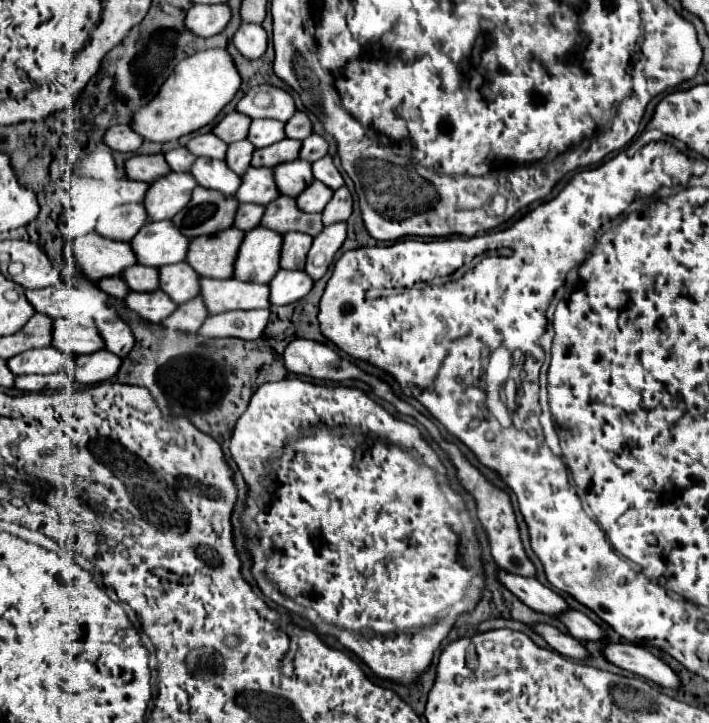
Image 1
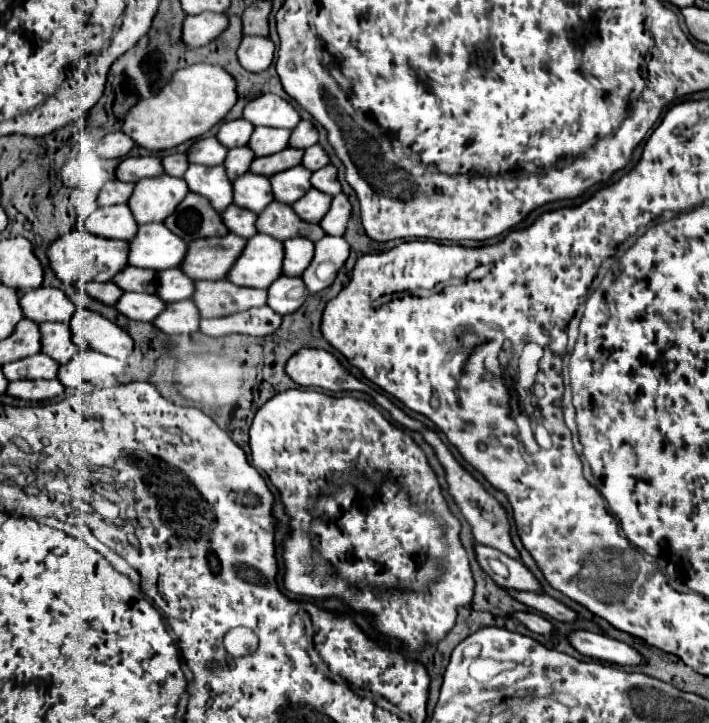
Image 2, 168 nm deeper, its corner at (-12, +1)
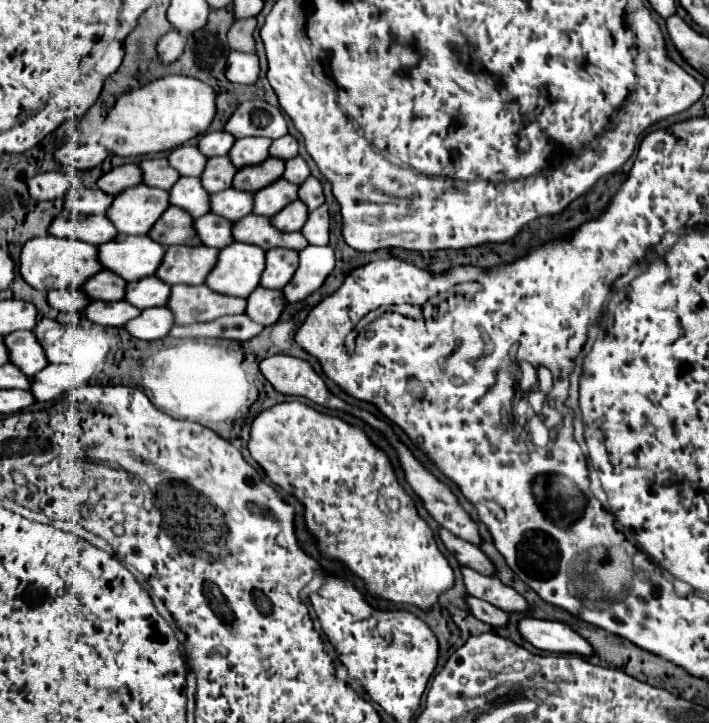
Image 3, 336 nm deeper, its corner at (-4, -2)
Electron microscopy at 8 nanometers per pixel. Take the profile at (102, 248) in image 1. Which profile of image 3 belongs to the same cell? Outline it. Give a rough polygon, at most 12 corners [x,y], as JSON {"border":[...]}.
{"border":[[38,237],[18,271],[38,291],[80,287],[102,265],[94,245]]}

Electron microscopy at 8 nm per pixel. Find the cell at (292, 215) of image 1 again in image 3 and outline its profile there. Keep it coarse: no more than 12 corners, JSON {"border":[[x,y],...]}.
{"border":[[254,213],[232,223],[240,243],[300,251],[308,245],[298,231],[282,233]]}

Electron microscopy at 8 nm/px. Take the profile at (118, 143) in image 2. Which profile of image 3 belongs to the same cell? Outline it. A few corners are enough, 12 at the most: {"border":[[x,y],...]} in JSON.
{"border":[[62,145],[54,161],[74,171],[98,167],[102,145]]}

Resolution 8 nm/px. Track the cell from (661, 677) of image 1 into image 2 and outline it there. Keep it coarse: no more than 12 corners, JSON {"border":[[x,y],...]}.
{"border":[[584,632],[568,638],[580,654],[616,666],[646,658],[626,642]]}

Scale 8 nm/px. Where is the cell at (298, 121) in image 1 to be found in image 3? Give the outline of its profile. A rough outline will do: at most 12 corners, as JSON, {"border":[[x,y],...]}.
{"border":[[292,135],[272,141],[270,157],[288,161],[298,155]]}

